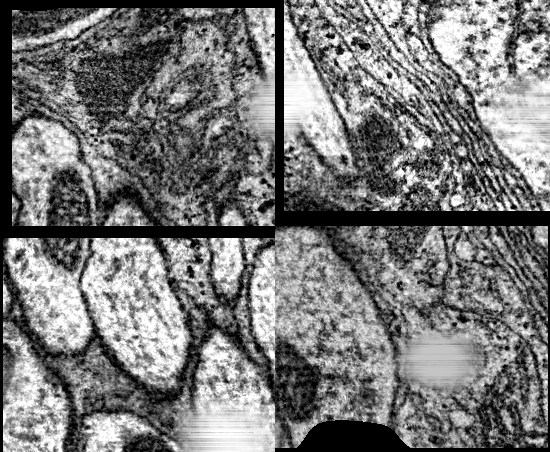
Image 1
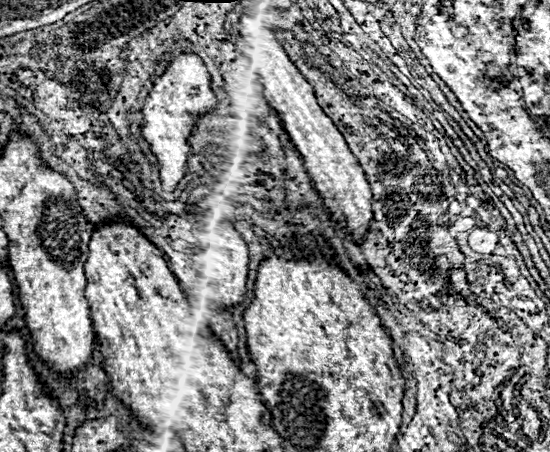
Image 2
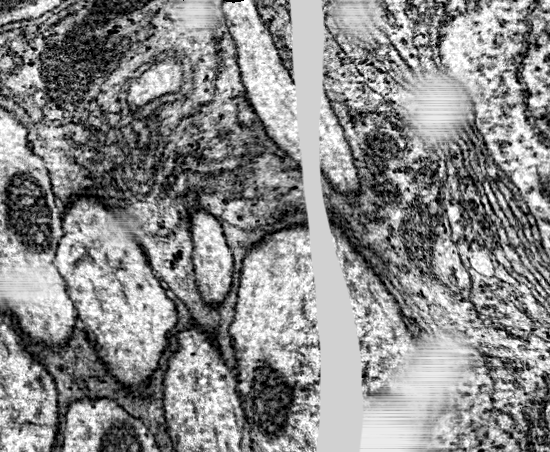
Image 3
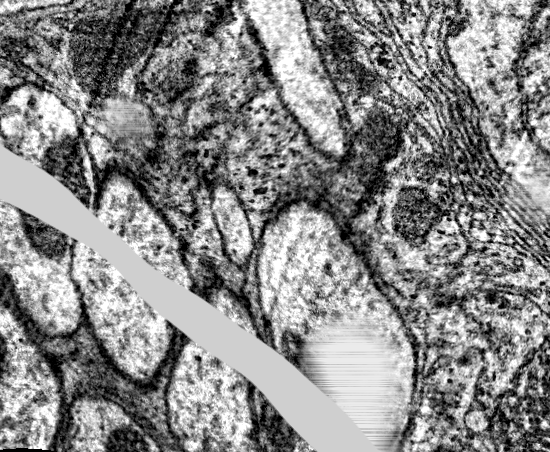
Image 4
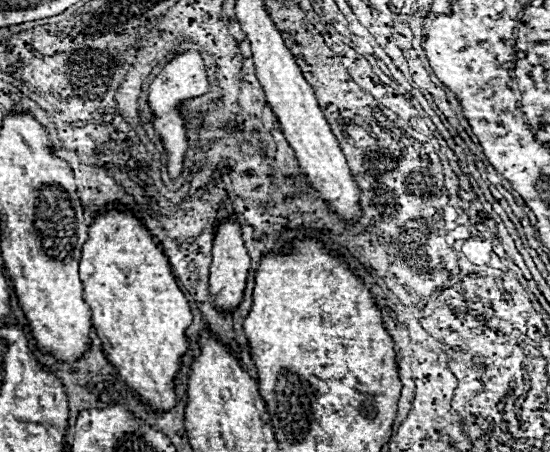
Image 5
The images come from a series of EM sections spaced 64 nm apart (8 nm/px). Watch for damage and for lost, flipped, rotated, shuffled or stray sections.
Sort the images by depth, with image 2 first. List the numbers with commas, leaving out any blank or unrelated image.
2, 5, 3, 1, 4

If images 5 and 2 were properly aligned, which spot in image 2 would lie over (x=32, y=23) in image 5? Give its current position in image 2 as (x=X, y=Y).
(x=32, y=31)

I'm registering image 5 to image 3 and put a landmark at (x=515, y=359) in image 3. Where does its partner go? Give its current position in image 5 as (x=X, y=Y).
(x=485, y=355)

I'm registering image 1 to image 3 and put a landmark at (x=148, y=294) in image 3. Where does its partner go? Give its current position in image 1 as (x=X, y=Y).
(x=165, y=307)

